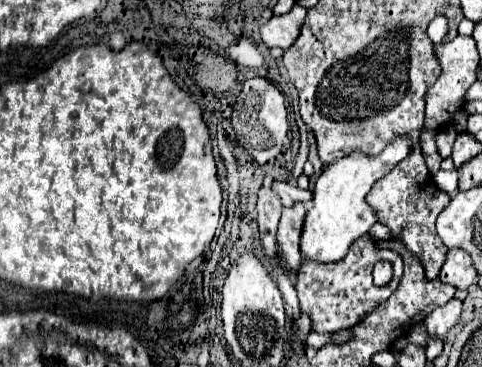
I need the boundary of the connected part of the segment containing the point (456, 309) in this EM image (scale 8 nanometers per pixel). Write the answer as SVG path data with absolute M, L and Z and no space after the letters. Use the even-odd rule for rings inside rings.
M450 299L444 307L438 307L424 319L428 335L432 335L436 339L446 339L448 331L452 331L456 327L460 315L462 315L462 301Z

